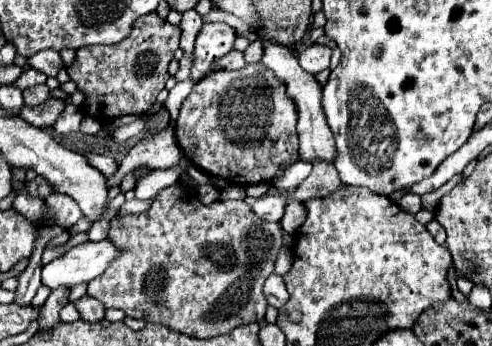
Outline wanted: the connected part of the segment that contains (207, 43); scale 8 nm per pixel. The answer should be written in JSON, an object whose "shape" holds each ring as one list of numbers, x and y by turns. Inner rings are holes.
{"shape":[[204,23,194,47,194,61,196,69,192,71,190,79,196,83,198,79,206,77,214,61,218,61,222,55,226,55,236,39,236,31,226,23]]}

